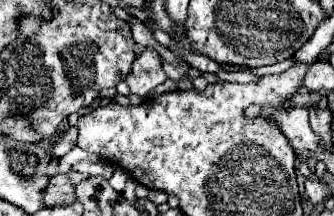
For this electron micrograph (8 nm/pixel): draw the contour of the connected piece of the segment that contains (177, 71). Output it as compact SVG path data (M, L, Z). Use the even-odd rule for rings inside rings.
M161 58L163 70L165 71L167 78L173 81L178 81L190 68L190 66L186 63L183 63L180 66L174 66L168 63L166 60Z

